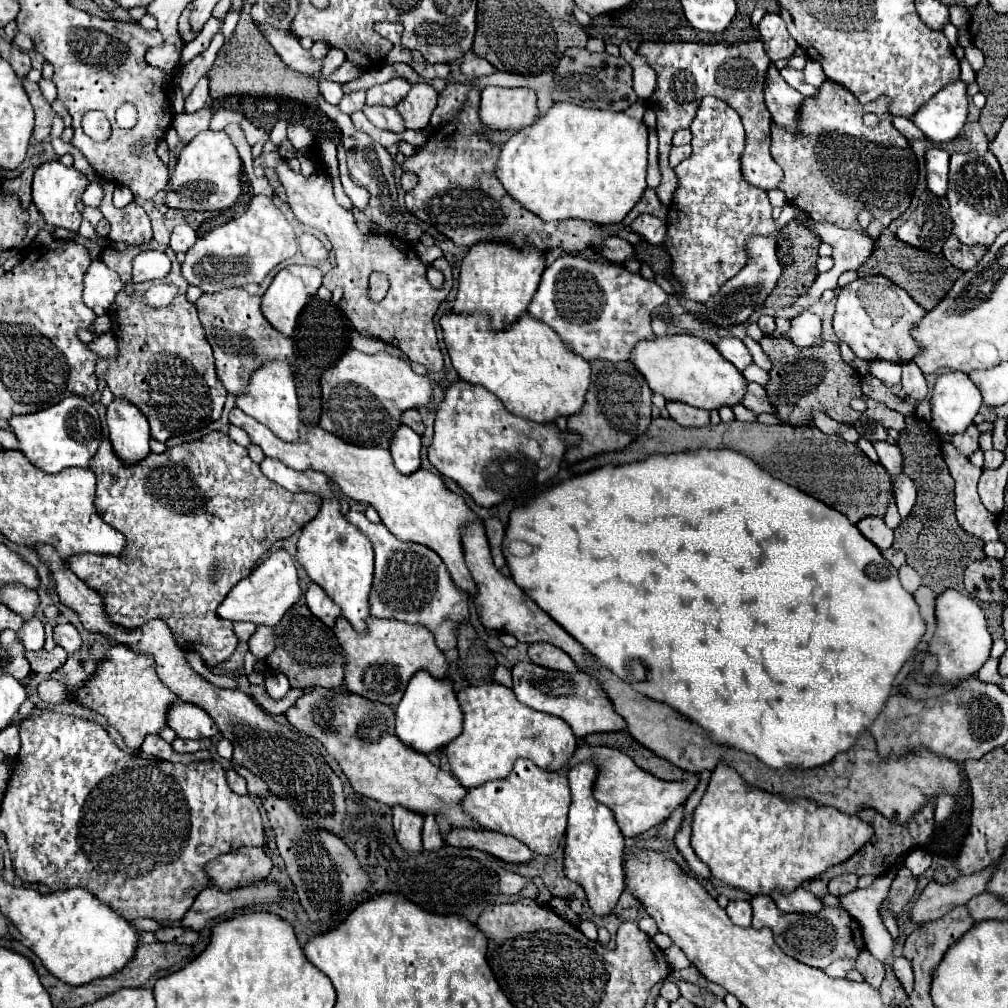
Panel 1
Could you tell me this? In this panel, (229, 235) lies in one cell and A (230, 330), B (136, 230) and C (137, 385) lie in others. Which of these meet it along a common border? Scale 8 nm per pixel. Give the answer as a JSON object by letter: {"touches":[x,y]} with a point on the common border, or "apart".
{"A":{"touches":[222,289]},"B":"apart","C":{"touches":[183,275]}}

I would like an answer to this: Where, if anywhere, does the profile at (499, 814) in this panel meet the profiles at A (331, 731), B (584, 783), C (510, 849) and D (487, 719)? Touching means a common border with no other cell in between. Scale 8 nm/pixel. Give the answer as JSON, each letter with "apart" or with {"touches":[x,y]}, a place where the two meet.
{"A":{"touches":[465,812]},"B":{"touches":[569,804]},"C":{"touches":[509,835]},"D":{"touches":[511,770]}}

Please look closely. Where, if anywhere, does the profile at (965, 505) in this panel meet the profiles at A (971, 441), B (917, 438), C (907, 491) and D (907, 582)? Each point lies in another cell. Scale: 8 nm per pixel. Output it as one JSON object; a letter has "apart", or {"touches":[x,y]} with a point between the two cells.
{"A":{"touches":[959,450]},"B":{"touches":[954,498]},"C":"apart","D":"apart"}

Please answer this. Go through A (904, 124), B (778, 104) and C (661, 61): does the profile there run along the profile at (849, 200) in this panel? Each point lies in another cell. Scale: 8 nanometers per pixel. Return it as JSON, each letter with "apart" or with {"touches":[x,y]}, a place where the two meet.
{"A":{"touches":[897,129]},"B":{"touches":[798,119]},"C":{"touches":[773,156]}}

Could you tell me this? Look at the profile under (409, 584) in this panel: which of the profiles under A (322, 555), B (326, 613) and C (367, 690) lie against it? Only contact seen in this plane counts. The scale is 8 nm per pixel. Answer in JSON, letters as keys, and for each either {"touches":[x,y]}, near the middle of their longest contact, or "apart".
{"A":{"touches":[373,557]},"B":"apart","C":{"touches":[411,623]}}

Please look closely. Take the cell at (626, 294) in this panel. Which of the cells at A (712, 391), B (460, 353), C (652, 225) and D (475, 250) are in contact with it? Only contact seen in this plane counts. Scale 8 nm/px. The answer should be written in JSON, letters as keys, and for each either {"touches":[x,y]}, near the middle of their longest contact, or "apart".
{"A":{"touches":[635,346]},"B":{"touches":[559,336]},"C":"apart","D":{"touches":[536,289]}}

